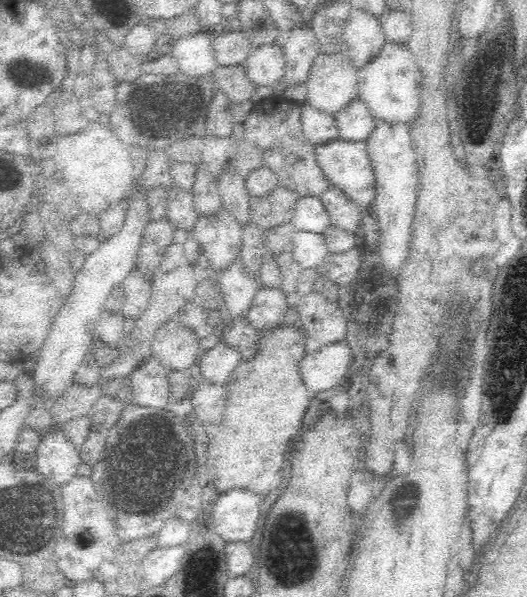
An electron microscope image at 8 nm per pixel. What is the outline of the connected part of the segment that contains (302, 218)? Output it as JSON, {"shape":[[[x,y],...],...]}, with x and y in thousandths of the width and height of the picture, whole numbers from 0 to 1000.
{"shape":[[[577,328],[562,338],[558,355],[554,355],[554,375],[565,385],[584,385],[584,389],[615,389],[626,379],[626,362],[615,352],[615,342],[600,328]]]}

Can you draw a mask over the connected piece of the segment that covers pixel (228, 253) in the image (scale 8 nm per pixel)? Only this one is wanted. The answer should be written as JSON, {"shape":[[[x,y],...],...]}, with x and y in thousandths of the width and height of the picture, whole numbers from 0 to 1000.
{"shape":[[[417,355],[406,365],[380,365],[372,372],[368,395],[383,415],[383,422],[395,429],[406,452],[425,456],[455,422],[455,379],[433,355]]]}

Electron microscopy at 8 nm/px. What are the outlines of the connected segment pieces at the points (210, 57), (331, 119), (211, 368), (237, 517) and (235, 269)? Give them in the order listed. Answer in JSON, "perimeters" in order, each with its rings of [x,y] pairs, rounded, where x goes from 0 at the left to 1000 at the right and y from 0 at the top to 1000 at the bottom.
{"perimeters":[[[[383,54],[338,64],[326,80],[330,80],[326,90],[334,94],[345,121],[353,121],[353,124],[364,124],[364,127],[387,124],[391,111],[410,107],[402,67]]],[[[573,173],[573,176],[577,224],[592,241],[602,246],[647,231],[636,194],[611,191],[581,173]]],[[[427,571],[414,575],[408,581],[395,585],[380,606],[383,630],[406,643],[425,643],[433,630],[452,616],[459,600],[455,586],[438,576]]],[[[436,821],[421,827],[406,844],[402,871],[414,894],[429,908],[471,908],[482,898],[482,888],[493,871],[493,838],[478,831],[482,827],[459,821]]],[[[448,436],[440,449],[417,459],[417,482],[433,526],[440,526],[440,531],[455,526],[455,516],[471,516],[471,506],[478,506],[478,496],[490,486],[455,436]]]]}

